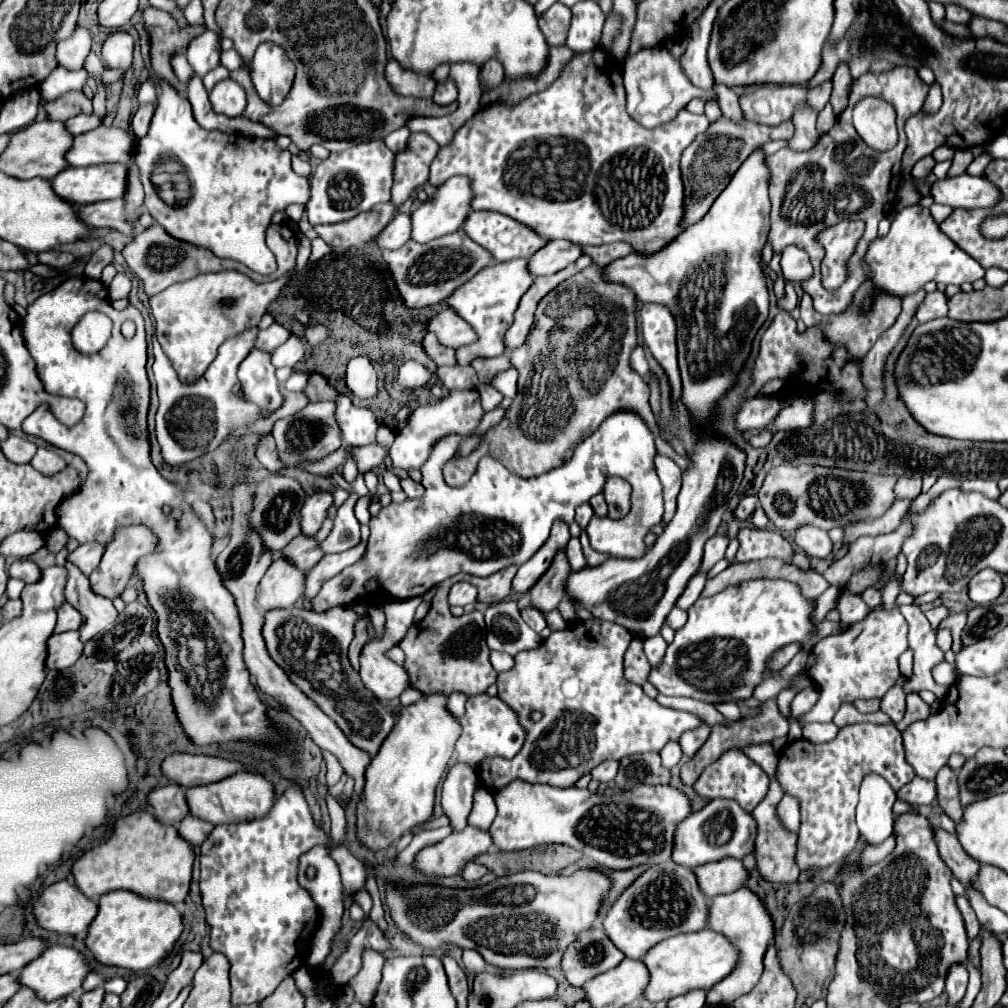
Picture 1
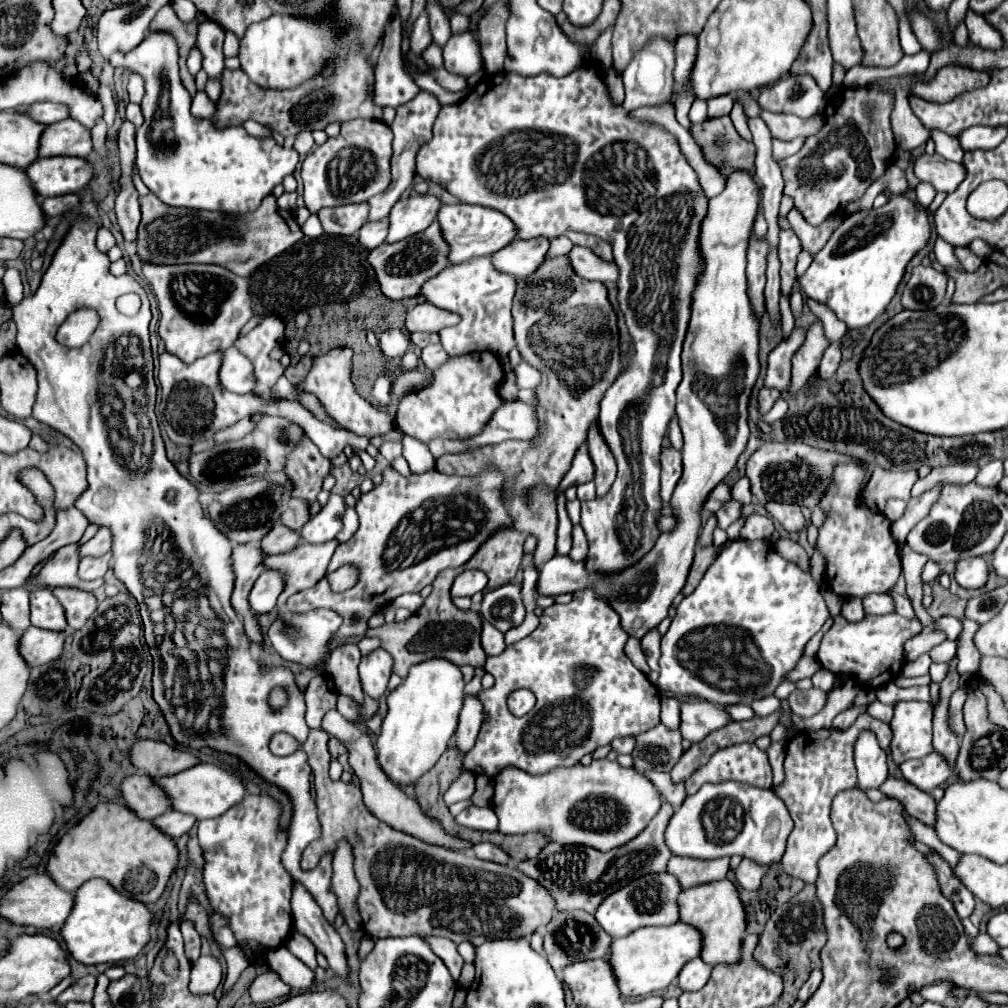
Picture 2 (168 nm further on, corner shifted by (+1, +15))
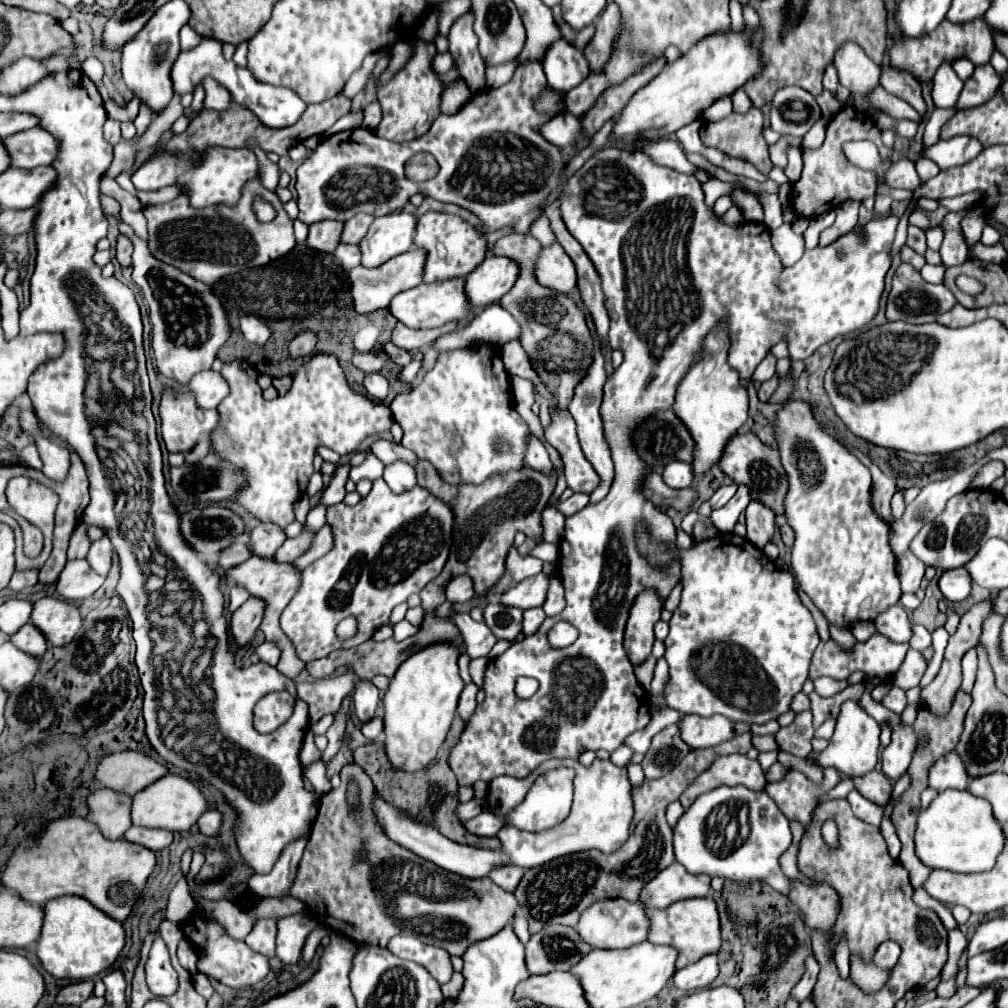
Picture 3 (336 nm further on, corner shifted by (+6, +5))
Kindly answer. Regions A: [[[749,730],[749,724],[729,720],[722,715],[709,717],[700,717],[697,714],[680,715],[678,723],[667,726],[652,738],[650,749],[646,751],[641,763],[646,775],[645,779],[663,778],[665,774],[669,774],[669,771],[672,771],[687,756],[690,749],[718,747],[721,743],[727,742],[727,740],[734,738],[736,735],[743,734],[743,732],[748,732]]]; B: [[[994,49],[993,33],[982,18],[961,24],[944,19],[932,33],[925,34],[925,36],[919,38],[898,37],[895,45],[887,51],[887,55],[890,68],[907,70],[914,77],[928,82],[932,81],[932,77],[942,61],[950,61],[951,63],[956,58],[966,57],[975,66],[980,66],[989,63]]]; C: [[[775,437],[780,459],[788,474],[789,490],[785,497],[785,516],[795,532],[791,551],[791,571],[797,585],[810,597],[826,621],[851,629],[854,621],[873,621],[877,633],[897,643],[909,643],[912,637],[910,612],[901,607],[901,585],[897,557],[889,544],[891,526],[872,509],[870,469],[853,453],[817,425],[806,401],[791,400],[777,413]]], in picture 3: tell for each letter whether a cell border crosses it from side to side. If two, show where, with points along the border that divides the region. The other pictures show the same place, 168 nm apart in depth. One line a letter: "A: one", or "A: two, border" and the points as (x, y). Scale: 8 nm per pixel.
A: two, border (678, 723), (679, 736), (691, 748)
B: one
C: two, border (898, 604), (890, 605), (883, 612), (880, 612), (873, 621)

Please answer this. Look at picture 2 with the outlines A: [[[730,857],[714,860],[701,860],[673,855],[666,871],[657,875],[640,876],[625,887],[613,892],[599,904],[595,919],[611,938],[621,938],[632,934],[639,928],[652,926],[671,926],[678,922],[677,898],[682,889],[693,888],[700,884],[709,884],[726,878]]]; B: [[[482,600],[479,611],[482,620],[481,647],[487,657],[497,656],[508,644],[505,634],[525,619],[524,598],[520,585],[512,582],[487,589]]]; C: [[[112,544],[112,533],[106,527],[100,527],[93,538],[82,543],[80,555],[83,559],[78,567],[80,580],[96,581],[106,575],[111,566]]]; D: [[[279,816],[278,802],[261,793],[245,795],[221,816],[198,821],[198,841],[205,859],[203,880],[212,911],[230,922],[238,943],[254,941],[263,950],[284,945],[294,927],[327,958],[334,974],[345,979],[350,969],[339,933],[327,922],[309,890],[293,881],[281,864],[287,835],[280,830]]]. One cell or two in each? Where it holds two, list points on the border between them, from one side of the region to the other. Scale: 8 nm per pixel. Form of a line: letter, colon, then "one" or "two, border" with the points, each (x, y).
A: two, border (666, 872), (676, 879), (681, 889)
B: two, border (482, 620), (489, 621), (504, 634)
C: two, border (110, 552), (100, 556), (86, 556), (83, 558)
D: two, border (294, 881), (291, 886), (289, 901), (292, 926)

